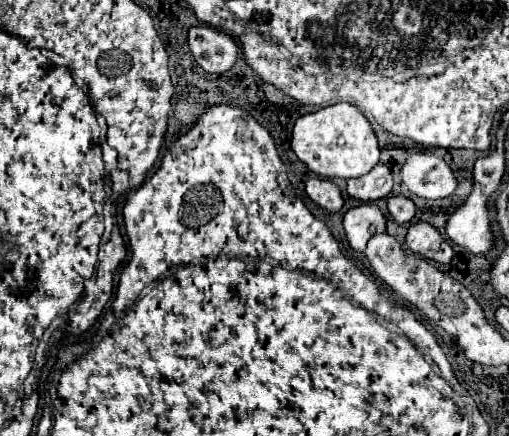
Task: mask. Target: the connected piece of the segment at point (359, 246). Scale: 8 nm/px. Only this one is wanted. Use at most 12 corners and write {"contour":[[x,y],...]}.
{"contour":[[374,204],[350,208],[344,230],[358,252],[370,240],[370,224],[384,232],[386,218]]}

